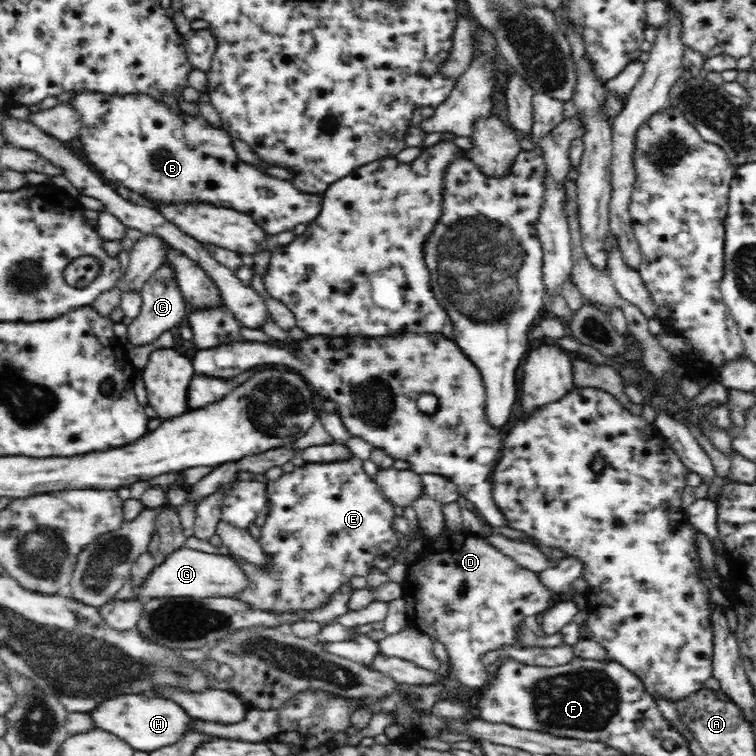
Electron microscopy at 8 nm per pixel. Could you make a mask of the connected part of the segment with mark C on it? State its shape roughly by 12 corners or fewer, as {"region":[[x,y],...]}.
{"region":[[164,264],[139,292],[132,346],[180,328],[187,305]]}

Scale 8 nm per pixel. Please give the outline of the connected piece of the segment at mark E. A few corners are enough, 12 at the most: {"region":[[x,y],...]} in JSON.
{"region":[[350,452],[266,480],[234,599],[326,607],[400,546],[398,506]]}

